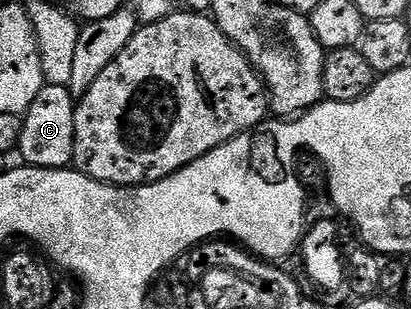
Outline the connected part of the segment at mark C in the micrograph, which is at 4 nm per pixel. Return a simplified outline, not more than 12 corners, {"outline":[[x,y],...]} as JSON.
{"outline":[[44,83],[17,152],[32,168],[74,161],[76,97]]}

